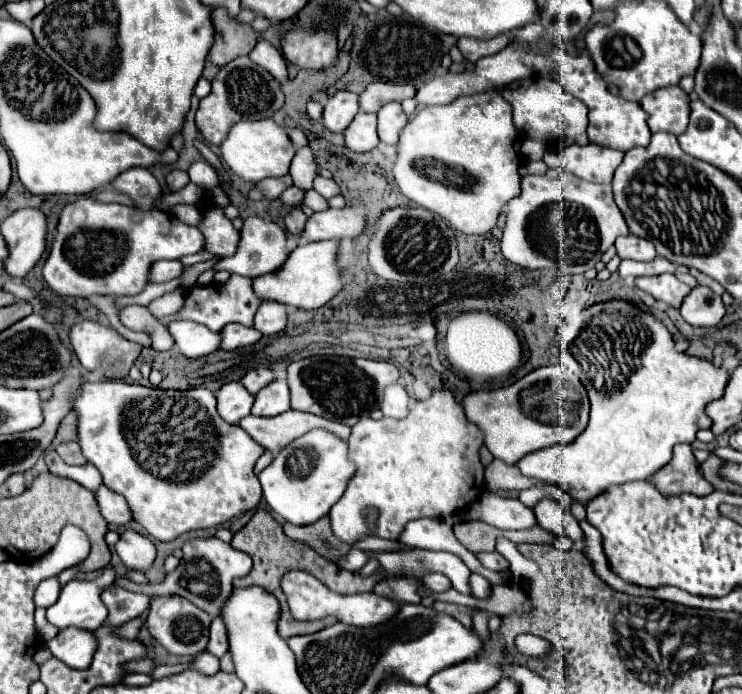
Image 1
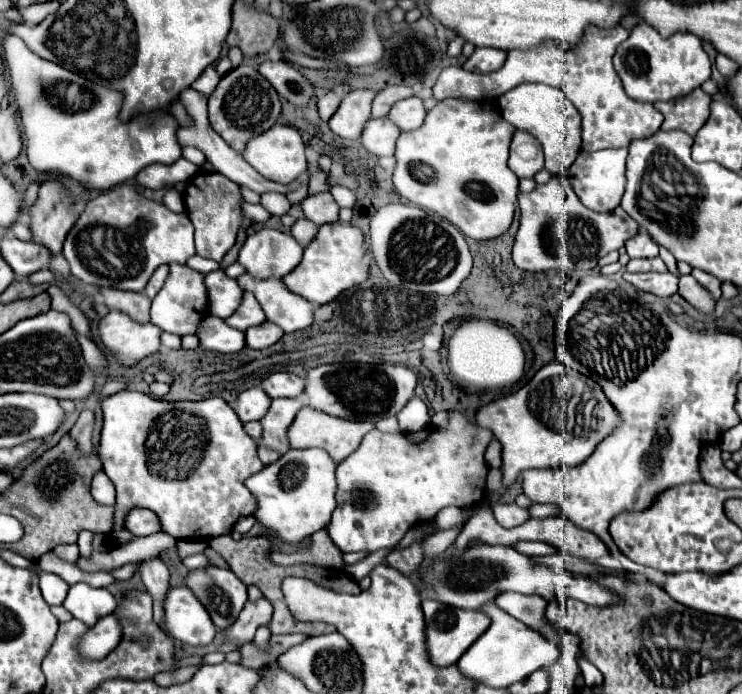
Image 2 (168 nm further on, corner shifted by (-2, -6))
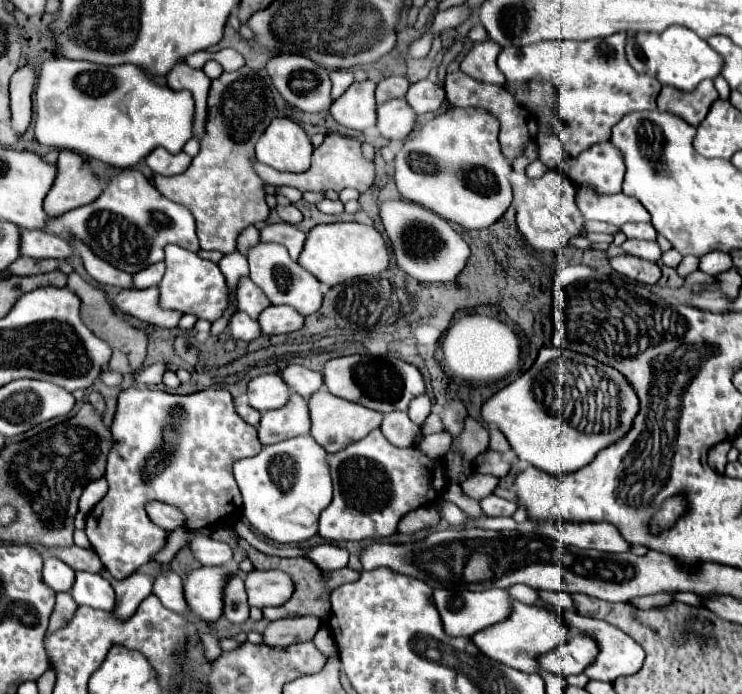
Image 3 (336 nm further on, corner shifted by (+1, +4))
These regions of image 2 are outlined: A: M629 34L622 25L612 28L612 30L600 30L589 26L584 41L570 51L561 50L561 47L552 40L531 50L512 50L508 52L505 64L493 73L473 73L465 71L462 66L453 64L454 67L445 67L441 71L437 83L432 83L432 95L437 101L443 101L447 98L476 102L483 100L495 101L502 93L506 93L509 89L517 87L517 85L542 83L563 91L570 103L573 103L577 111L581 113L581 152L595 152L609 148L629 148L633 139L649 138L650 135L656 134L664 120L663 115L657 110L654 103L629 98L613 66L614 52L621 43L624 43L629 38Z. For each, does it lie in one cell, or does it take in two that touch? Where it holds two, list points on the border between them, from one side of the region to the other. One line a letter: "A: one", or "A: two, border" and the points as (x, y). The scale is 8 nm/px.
A: one

